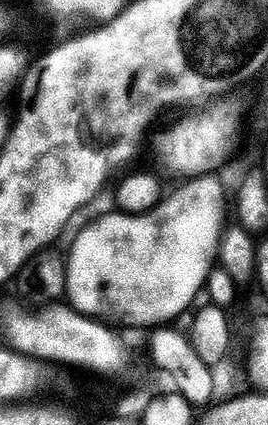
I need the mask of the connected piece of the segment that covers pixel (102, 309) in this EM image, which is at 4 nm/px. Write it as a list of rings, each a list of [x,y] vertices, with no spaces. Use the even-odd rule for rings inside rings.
[[[207,174],[197,178],[190,178],[185,181],[183,188],[178,188],[174,193],[167,195],[156,207],[142,216],[128,216],[125,212],[111,210],[107,216],[102,216],[99,220],[91,222],[87,228],[82,228],[78,232],[78,237],[74,240],[74,245],[70,248],[70,257],[64,260],[64,271],[66,274],[66,296],[68,303],[75,312],[82,313],[83,316],[91,317],[103,322],[113,322],[118,324],[135,324],[138,328],[144,328],[148,324],[156,326],[174,322],[174,319],[197,298],[198,292],[203,291],[207,278],[210,276],[212,269],[218,260],[218,245],[222,243],[222,233],[224,223],[222,219],[226,216],[226,192],[222,189],[222,184],[217,180],[217,175]]]

